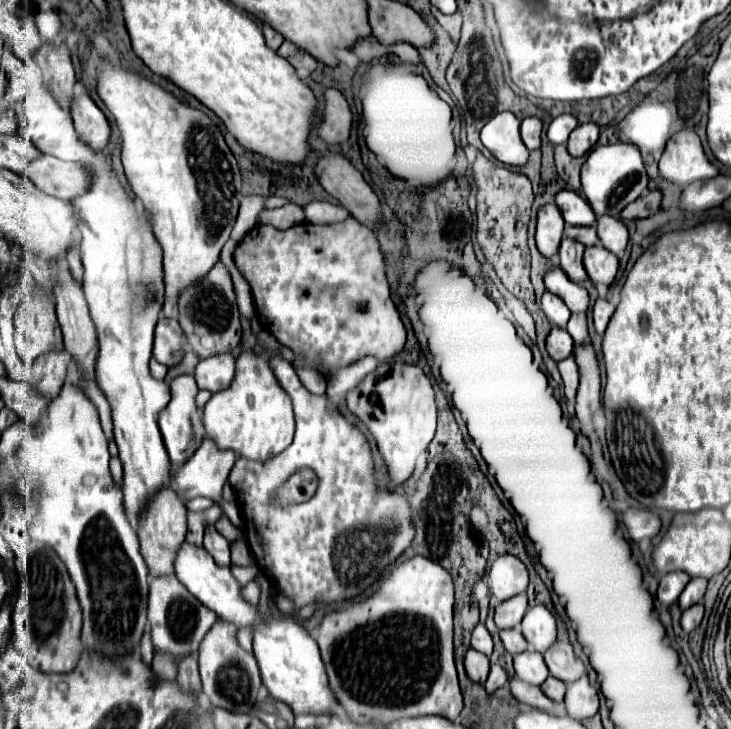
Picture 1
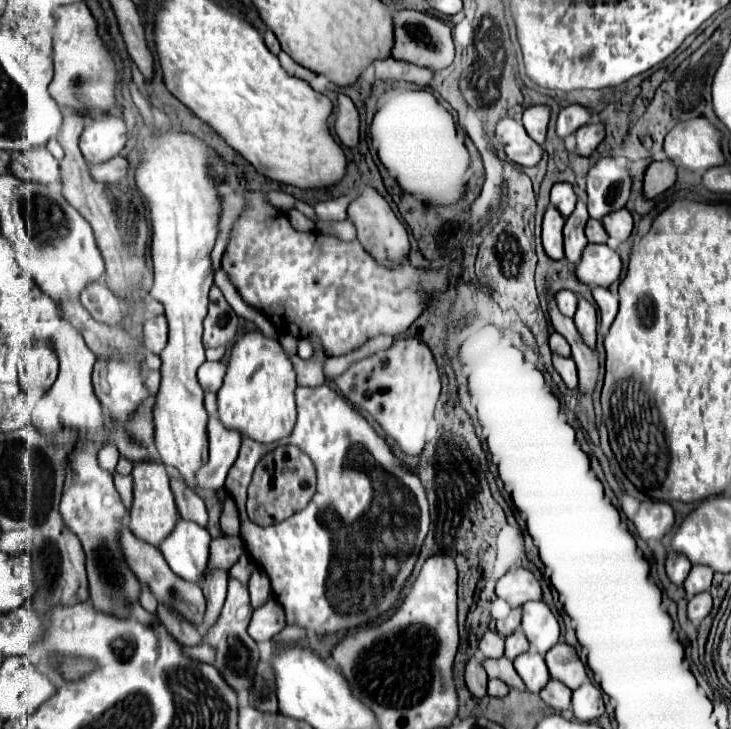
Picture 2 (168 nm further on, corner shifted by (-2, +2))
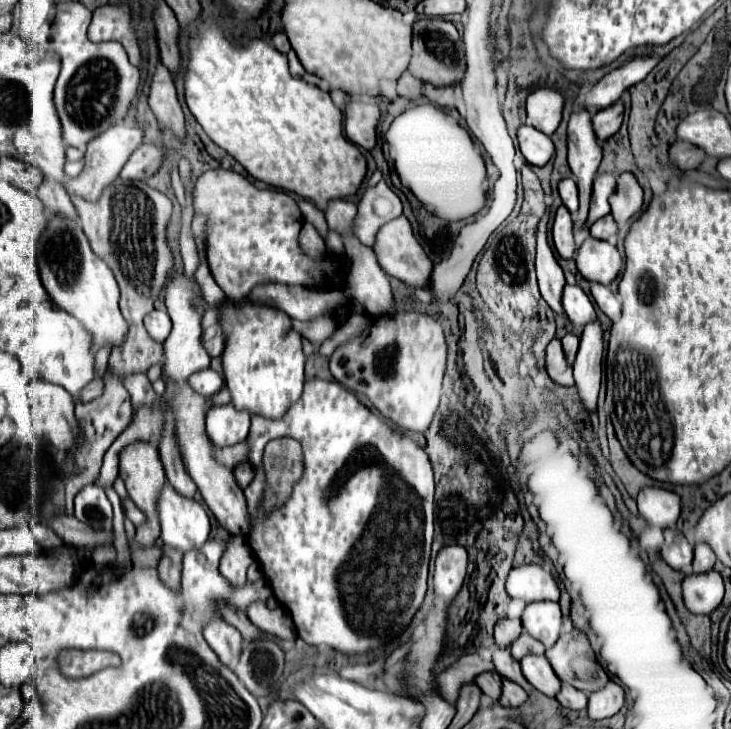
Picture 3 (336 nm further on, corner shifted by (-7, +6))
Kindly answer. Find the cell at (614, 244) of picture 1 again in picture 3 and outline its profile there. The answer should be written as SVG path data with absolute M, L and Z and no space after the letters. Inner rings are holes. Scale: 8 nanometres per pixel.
M622 172L618 176L618 188L610 196L612 216L622 226L642 208L642 188L632 172Z

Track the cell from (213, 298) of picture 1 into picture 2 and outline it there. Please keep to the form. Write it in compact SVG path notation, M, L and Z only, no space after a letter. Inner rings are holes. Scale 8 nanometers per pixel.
M213 286L209 292L209 312L203 320L203 346L219 348L233 342L237 334L237 314L227 304L223 292Z

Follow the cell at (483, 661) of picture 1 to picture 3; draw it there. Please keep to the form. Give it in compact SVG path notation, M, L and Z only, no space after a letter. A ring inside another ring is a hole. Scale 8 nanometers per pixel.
M482 672L480 676L476 676L474 682L482 688L482 692L486 696L490 696L494 700L500 698L500 694L502 694L502 676L498 672Z

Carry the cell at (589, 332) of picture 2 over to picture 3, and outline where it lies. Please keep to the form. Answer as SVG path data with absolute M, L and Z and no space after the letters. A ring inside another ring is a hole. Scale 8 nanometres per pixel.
M600 322L584 326L578 356L574 362L574 380L582 406L588 412L596 412L596 398L602 380L602 328Z

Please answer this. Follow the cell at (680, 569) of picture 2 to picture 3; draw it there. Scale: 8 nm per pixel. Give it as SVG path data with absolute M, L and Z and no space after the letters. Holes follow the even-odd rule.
M664 528L664 544L660 548L660 556L674 570L684 570L692 564L692 544L684 538L684 534L676 528Z

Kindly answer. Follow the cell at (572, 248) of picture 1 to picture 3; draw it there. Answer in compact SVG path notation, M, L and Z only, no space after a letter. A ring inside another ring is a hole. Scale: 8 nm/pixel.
M588 110L572 112L568 122L568 164L576 176L580 190L580 208L574 222L574 232L582 232L588 218L588 202L592 194L592 180L602 160L602 146L592 128L592 116Z

